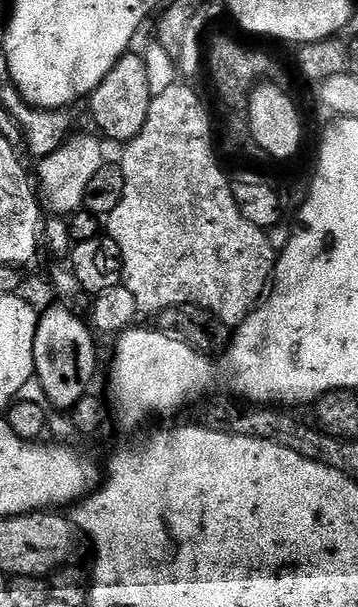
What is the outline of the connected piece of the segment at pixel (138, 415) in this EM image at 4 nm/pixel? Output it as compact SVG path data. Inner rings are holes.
M126 329L116 336L113 376L109 379L109 399L125 427L145 423L149 415L177 411L196 395L205 395L217 383L217 367L208 354L196 351L183 341L175 341L162 331Z

